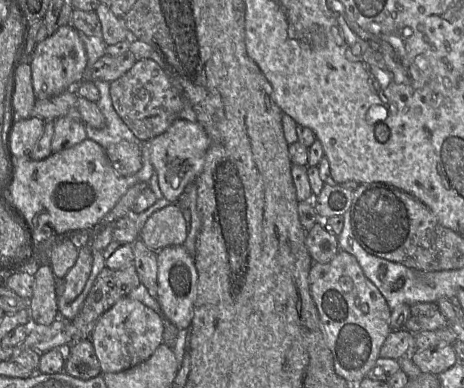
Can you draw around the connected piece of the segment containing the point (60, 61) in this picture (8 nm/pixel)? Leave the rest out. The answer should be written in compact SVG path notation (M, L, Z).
M64 25L37 43L30 63L32 84L36 99L46 99L56 96L66 90L75 90L82 81L82 75L87 67L87 54L80 33L72 25Z

